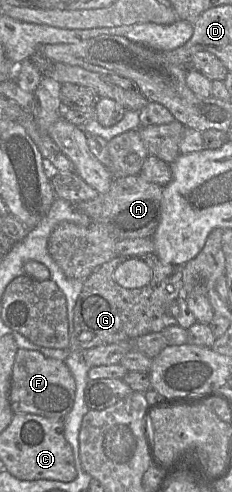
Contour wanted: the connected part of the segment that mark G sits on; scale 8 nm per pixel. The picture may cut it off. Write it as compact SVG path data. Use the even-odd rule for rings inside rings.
M155 253L118 256L99 266L85 279L74 307L74 333L79 349L84 351L122 340L131 340L177 325L177 319L171 314L171 306L177 304L177 298L182 295L182 272L183 266L165 264ZM131 258L139 258L152 270L152 279L144 287L128 289L113 280L115 269Z

